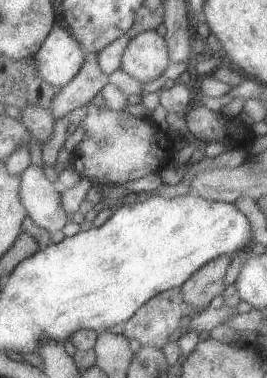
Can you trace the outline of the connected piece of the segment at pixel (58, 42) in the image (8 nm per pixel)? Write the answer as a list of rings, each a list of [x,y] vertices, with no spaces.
[[[57,23],[34,55],[37,71],[47,83],[63,87],[78,74],[85,53],[73,34]]]

